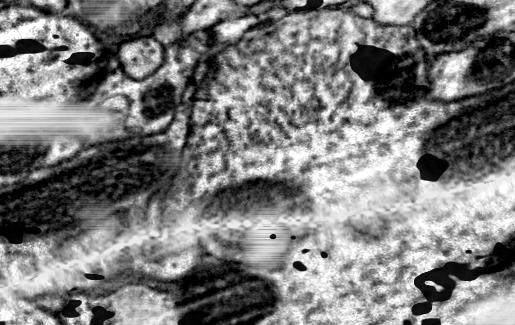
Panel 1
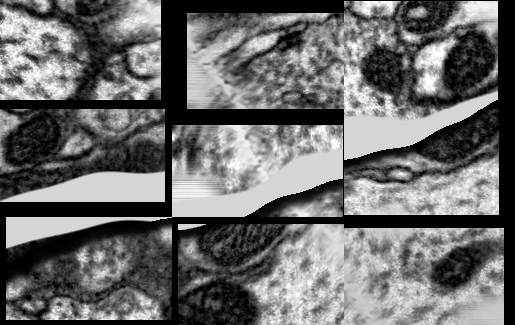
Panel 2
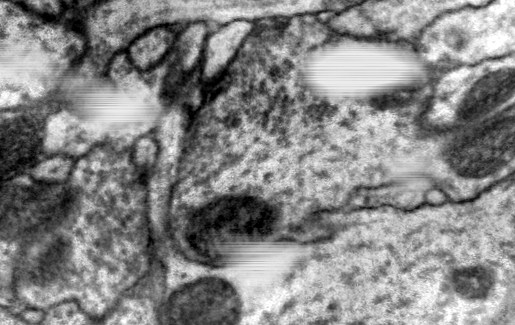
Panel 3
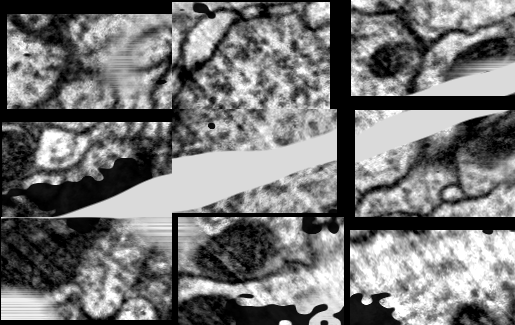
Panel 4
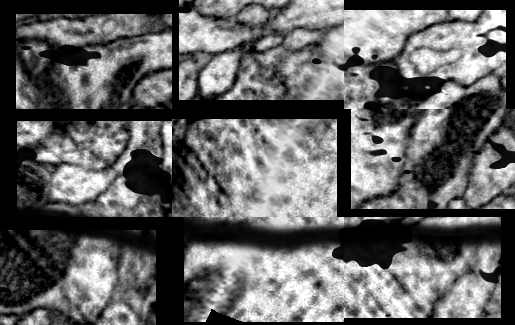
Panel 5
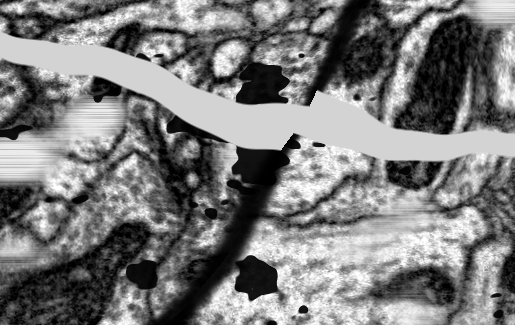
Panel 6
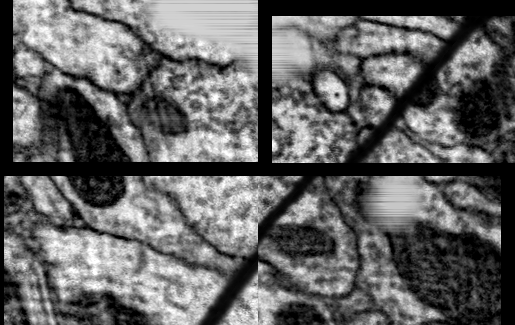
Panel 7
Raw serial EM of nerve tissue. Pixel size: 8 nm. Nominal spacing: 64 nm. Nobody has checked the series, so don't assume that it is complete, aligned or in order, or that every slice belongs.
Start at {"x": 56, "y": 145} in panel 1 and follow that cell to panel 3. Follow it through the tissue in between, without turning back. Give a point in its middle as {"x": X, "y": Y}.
{"x": 54, "y": 171}

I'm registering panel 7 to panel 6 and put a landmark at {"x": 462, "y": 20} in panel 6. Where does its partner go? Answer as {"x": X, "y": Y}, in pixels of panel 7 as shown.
{"x": 51, "y": 82}

